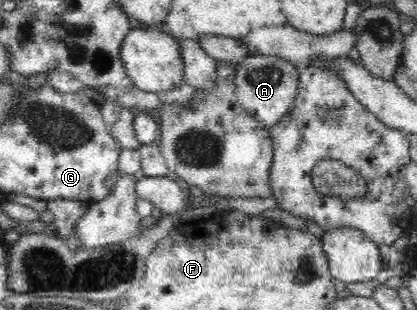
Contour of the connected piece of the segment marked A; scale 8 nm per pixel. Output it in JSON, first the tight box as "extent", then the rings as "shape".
{"extent":[235,54,300,129],"shape":[[[257,54],[237,65],[235,82],[237,101],[268,129],[277,125],[293,107],[299,90],[300,71],[285,59]]]}

